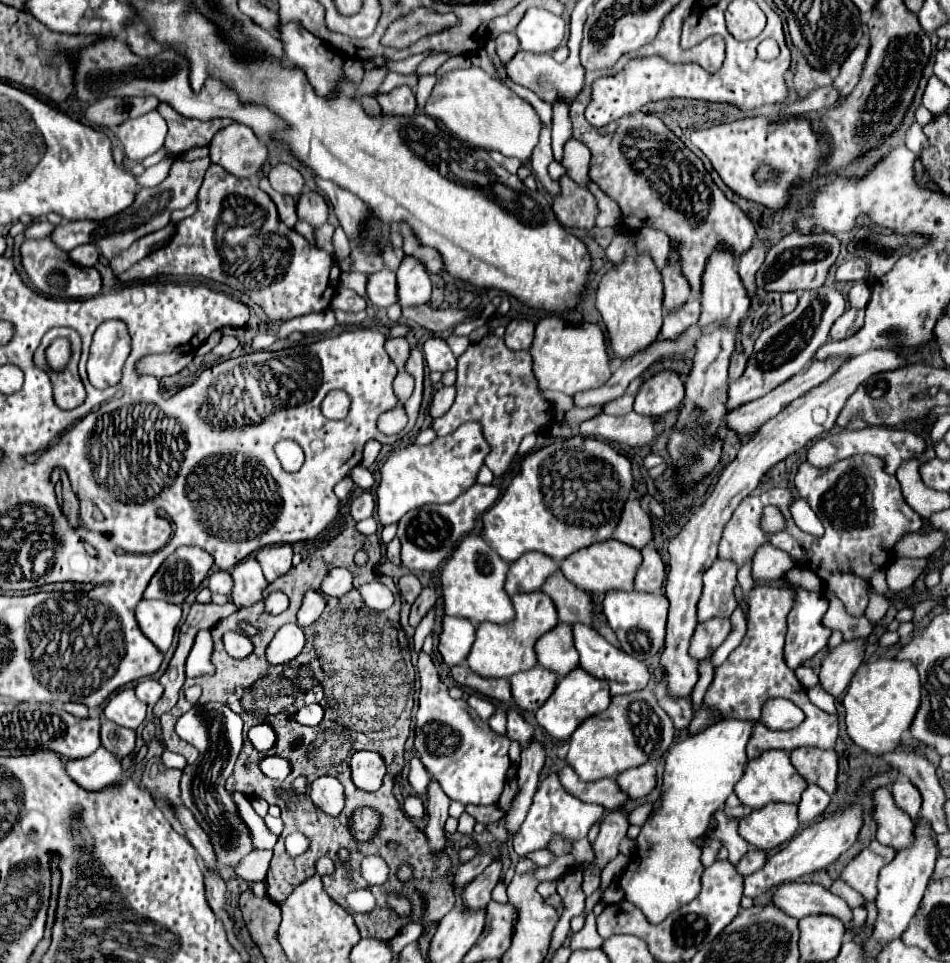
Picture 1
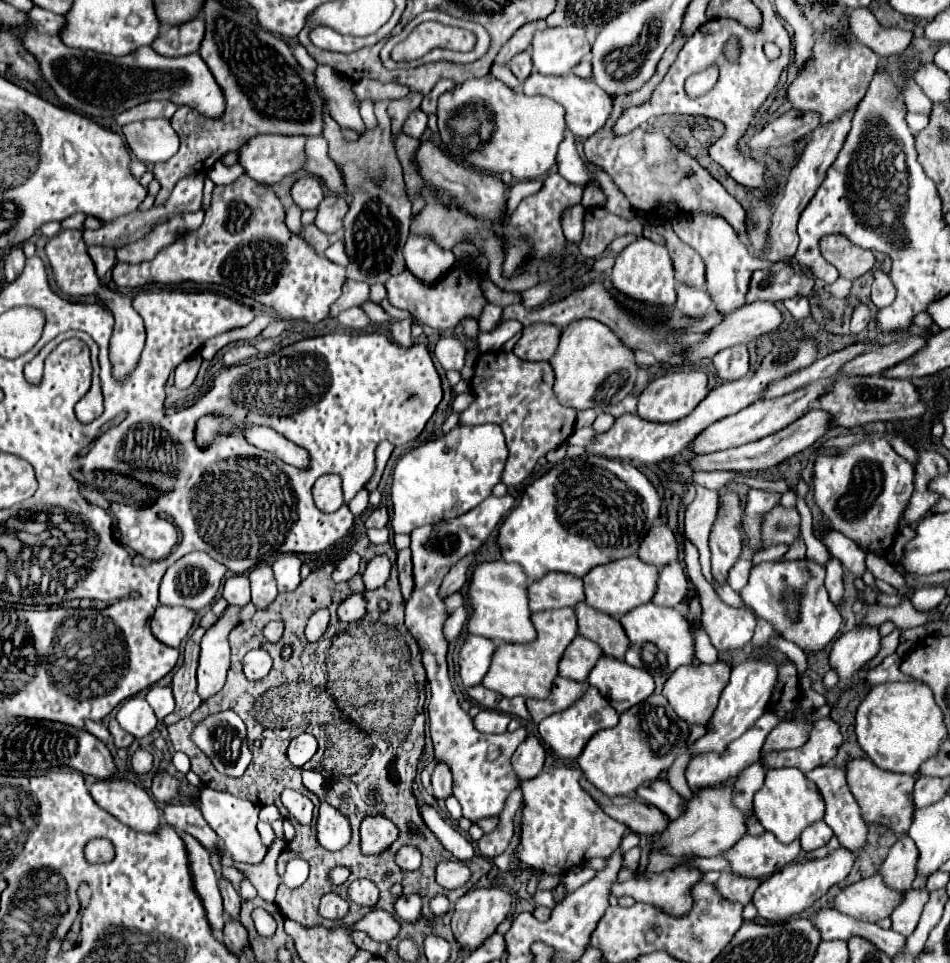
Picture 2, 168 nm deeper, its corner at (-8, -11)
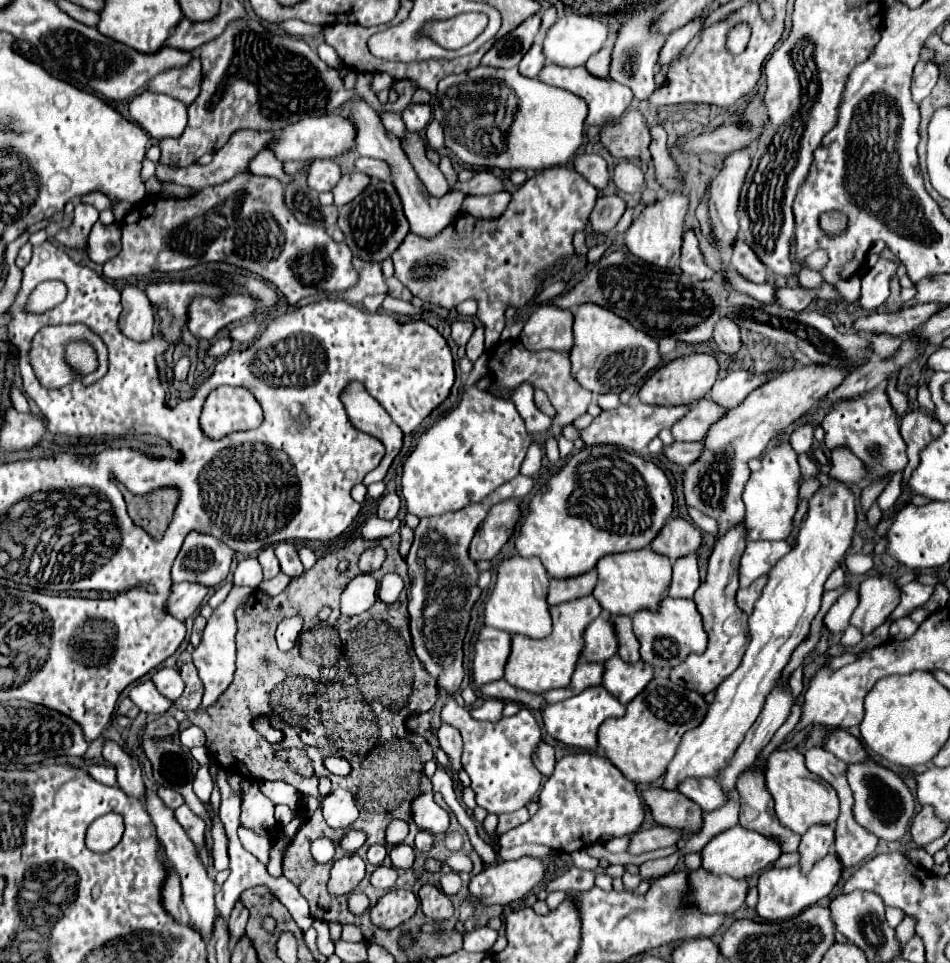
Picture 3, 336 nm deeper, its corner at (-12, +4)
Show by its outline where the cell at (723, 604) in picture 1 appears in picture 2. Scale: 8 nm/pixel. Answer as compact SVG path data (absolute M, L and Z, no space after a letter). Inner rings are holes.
M726 490L718 496L718 514L710 532L712 574L720 584L726 582L728 570L740 556L742 550L740 524L742 524L740 496L734 490Z

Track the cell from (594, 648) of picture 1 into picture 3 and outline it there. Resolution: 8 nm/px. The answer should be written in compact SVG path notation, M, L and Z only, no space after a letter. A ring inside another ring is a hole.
M614 655L612 659L604 661L602 685L614 697L618 697L622 705L626 705L648 685L652 677L654 677L654 667L648 665L646 661L628 663L622 661L618 655Z

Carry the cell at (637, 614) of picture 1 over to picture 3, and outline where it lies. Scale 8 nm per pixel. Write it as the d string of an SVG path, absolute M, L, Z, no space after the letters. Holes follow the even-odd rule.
M666 595L656 611L640 609L632 617L632 623L634 635L640 641L640 657L654 667L676 667L688 653L704 653L708 647L708 635L692 599L672 599Z

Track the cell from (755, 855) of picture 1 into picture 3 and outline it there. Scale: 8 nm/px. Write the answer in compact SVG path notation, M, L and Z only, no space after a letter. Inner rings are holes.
M700 867L690 873L692 903L706 913L728 913L732 915L746 899L748 881L732 879L726 875L714 875Z

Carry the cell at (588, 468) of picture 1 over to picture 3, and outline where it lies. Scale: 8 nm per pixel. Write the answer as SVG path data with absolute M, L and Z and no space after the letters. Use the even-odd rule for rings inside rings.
M614 445L584 447L582 451L570 455L566 465L556 471L530 499L528 515L520 523L520 533L514 543L520 555L534 555L542 559L542 565L550 577L564 579L590 571L604 555L648 547L670 517L672 505L674 497L670 481L652 461L646 461L636 453L628 453Z

